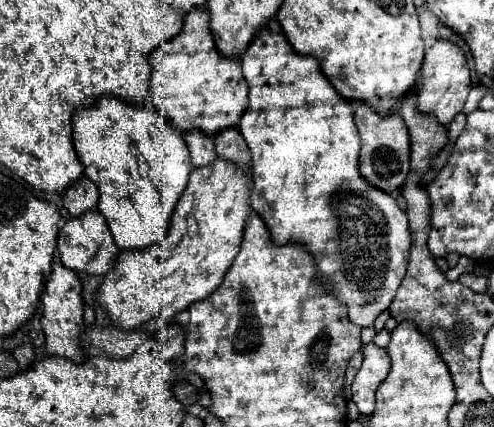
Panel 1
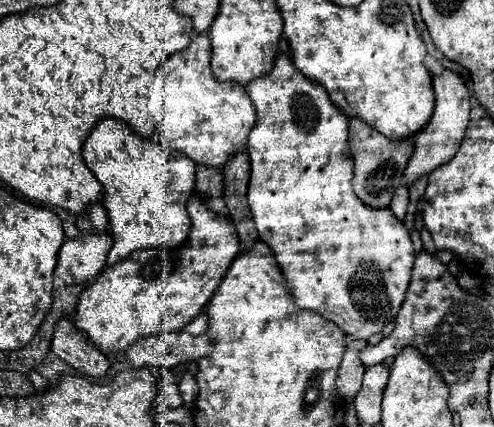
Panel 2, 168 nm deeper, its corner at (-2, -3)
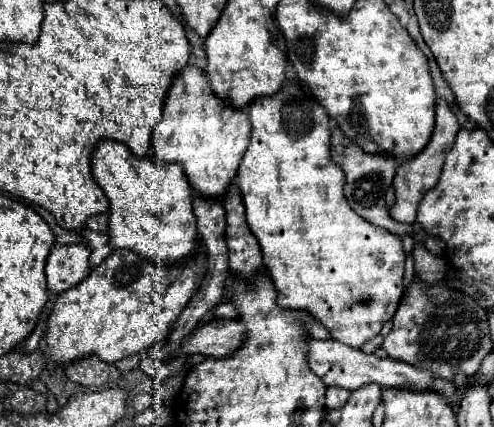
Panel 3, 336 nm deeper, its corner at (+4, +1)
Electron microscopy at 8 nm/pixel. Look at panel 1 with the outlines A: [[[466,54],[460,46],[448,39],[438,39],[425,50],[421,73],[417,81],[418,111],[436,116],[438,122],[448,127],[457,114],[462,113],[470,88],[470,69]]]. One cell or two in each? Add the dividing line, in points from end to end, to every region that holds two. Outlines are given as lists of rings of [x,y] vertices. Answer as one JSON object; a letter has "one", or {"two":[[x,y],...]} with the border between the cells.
{"A":"one"}

